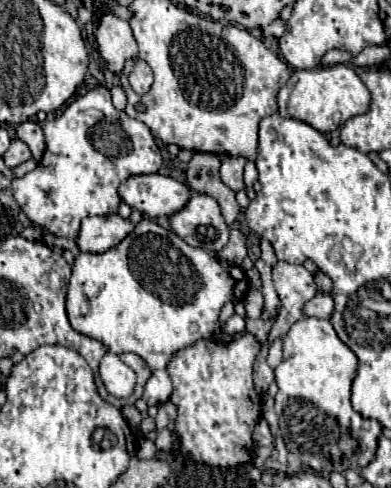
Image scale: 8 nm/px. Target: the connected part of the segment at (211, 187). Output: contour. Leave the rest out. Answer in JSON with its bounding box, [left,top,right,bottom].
[186,152,240,224]

